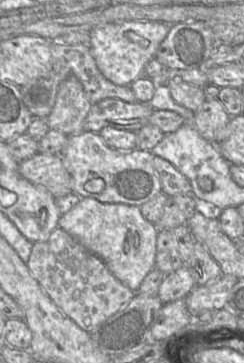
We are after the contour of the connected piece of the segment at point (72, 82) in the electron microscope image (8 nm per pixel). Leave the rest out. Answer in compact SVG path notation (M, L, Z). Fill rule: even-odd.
M70 75L59 85L54 107L45 120L50 130L67 136L80 134L91 106L81 82Z

